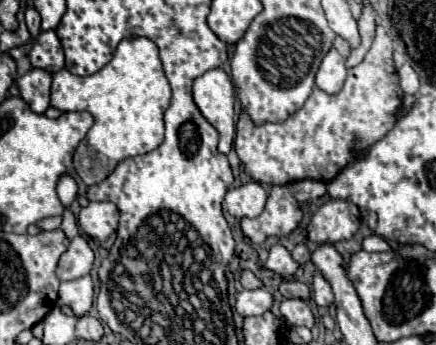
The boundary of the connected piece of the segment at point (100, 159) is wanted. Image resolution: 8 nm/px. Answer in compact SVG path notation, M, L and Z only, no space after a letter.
M137 36L121 40L113 60L105 64L99 72L83 78L83 76L71 74L67 68L61 68L59 72L53 74L53 84L51 84L51 106L55 106L61 112L87 110L95 118L95 124L87 132L85 140L81 140L73 156L75 170L87 186L103 182L103 178L107 178L111 170L115 170L115 166L127 156L147 154L163 142L163 114L169 108L169 102L171 102L171 86L163 72L159 48L153 40L137 38Z

